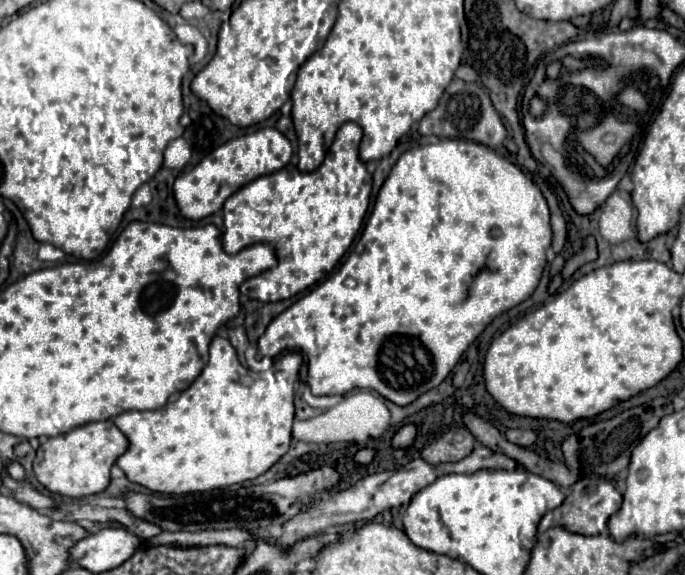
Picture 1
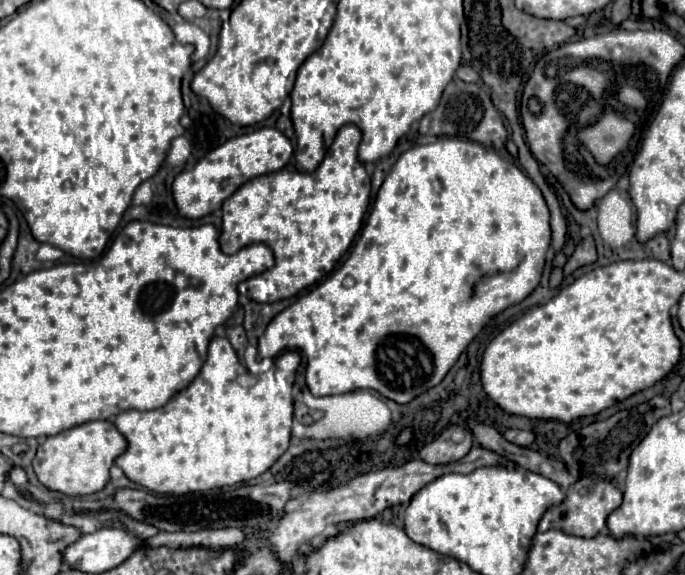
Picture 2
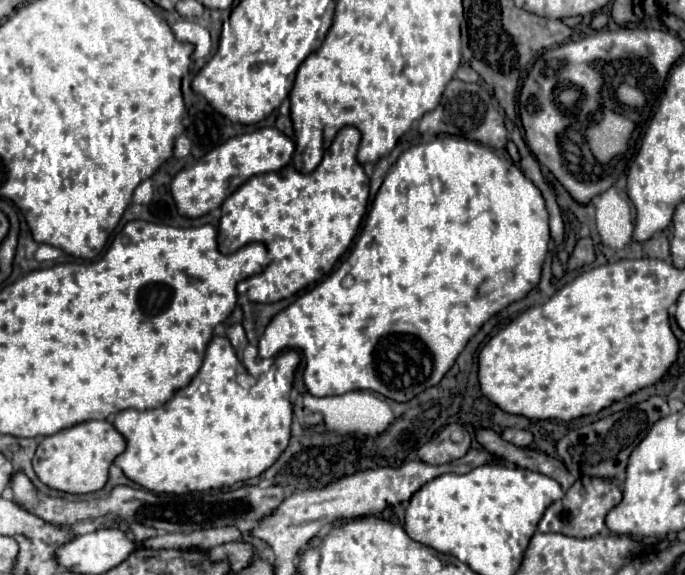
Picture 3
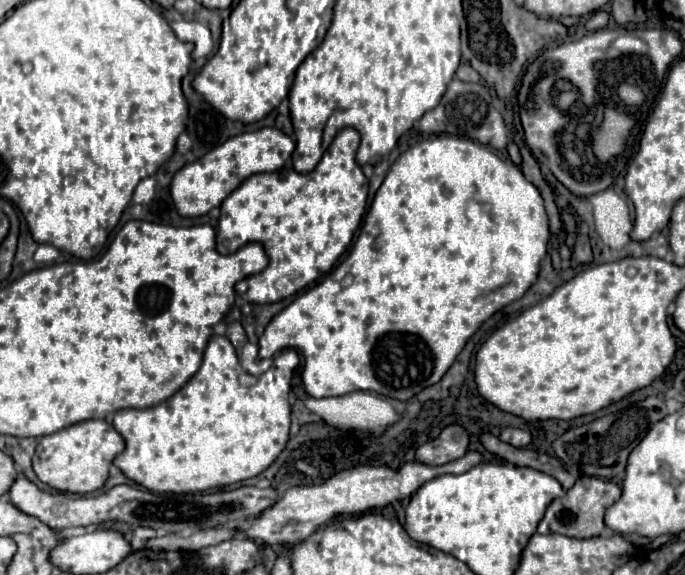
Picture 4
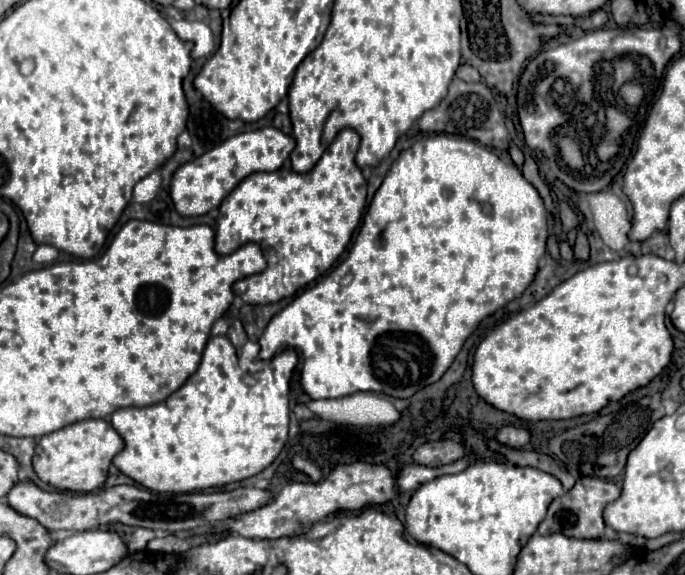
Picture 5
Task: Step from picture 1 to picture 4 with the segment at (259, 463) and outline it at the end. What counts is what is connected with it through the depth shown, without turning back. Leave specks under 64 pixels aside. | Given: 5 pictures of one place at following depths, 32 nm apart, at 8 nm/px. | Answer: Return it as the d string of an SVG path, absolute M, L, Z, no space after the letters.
M212 336L200 370L174 396L152 408L126 408L114 414L112 424L126 442L114 466L136 484L160 494L204 492L258 476L288 442L288 392L298 360L296 350L284 350L264 374L242 378L244 370L230 340Z

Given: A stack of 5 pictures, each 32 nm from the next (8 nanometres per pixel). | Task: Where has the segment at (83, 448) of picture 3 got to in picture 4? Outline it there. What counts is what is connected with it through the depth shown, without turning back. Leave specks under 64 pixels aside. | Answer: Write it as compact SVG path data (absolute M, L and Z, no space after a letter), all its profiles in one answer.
M84 420L44 436L36 446L32 466L36 476L44 484L62 492L88 494L104 486L108 478L108 468L114 456L118 456L122 450L124 450L124 440L112 428L112 424L108 424L106 420Z

